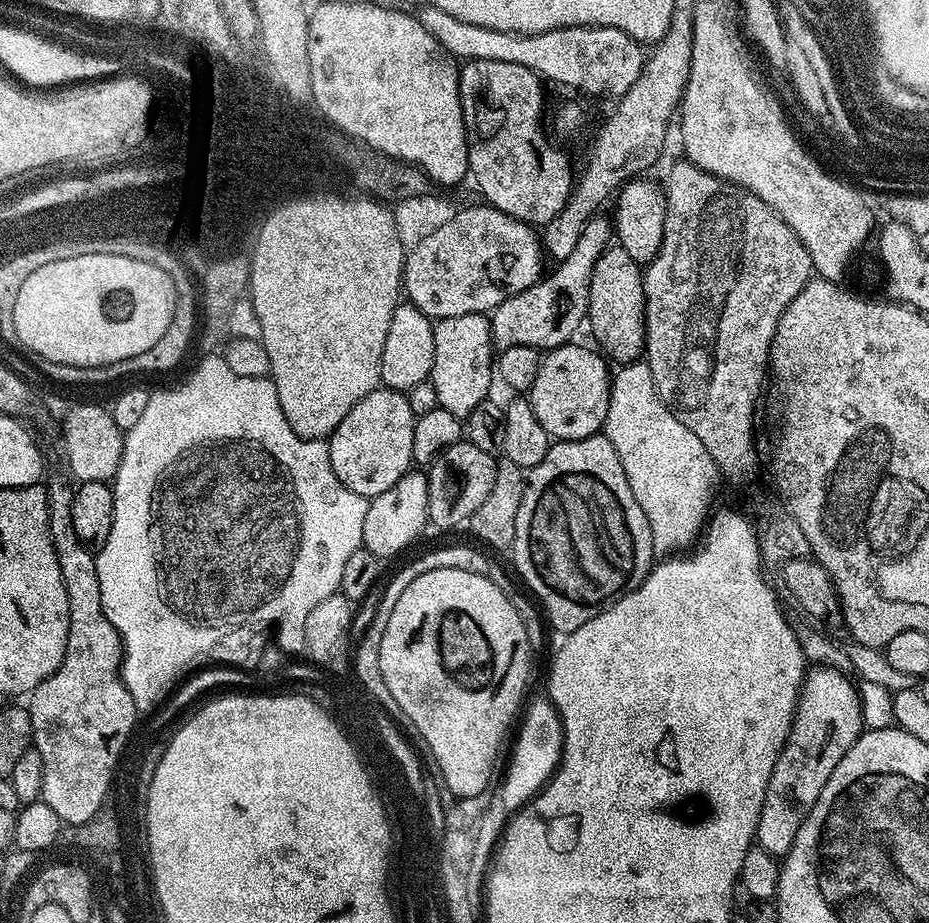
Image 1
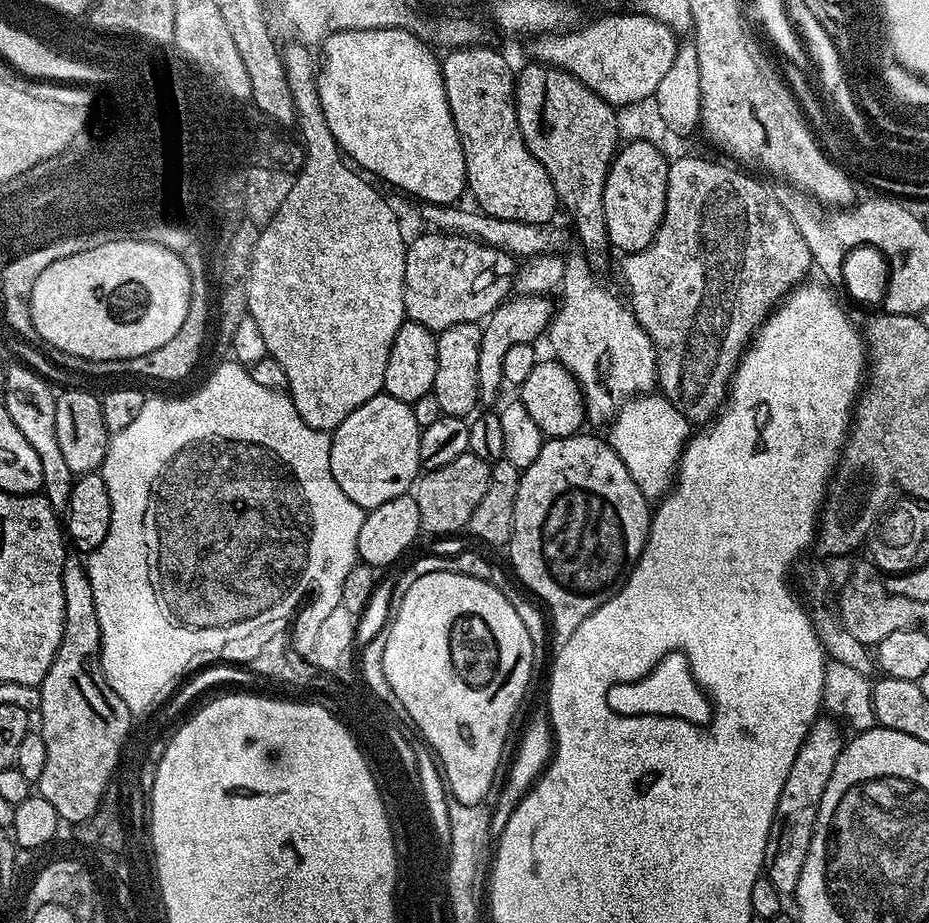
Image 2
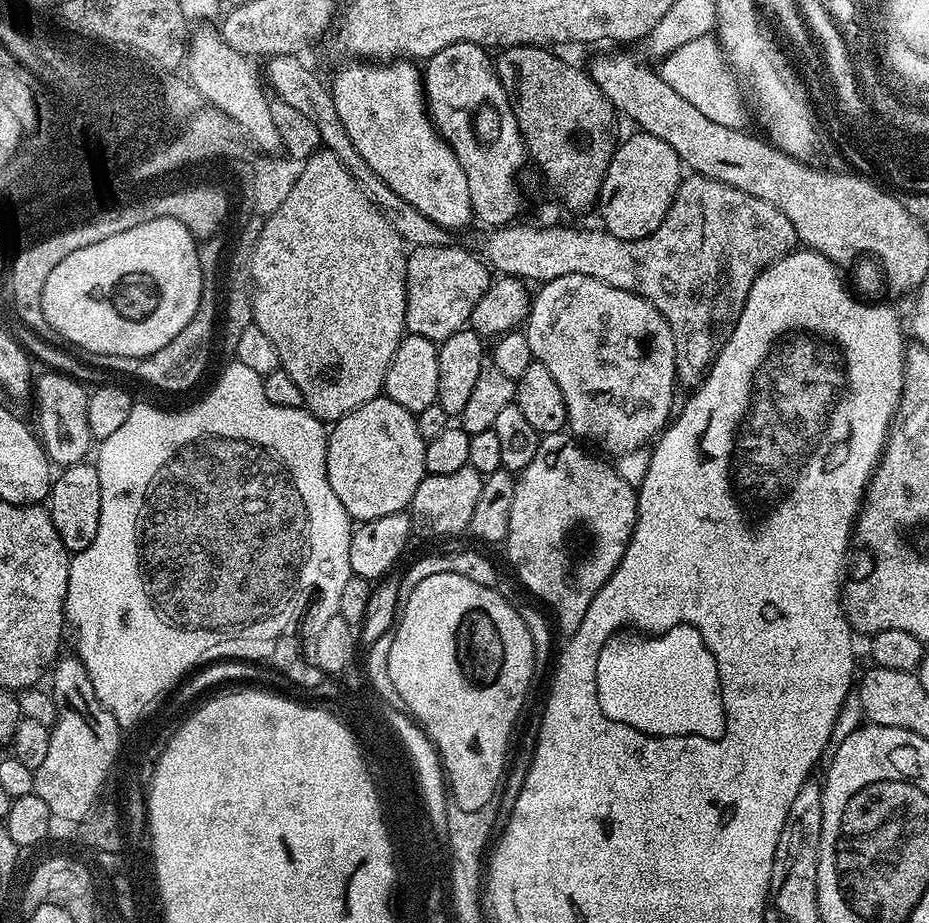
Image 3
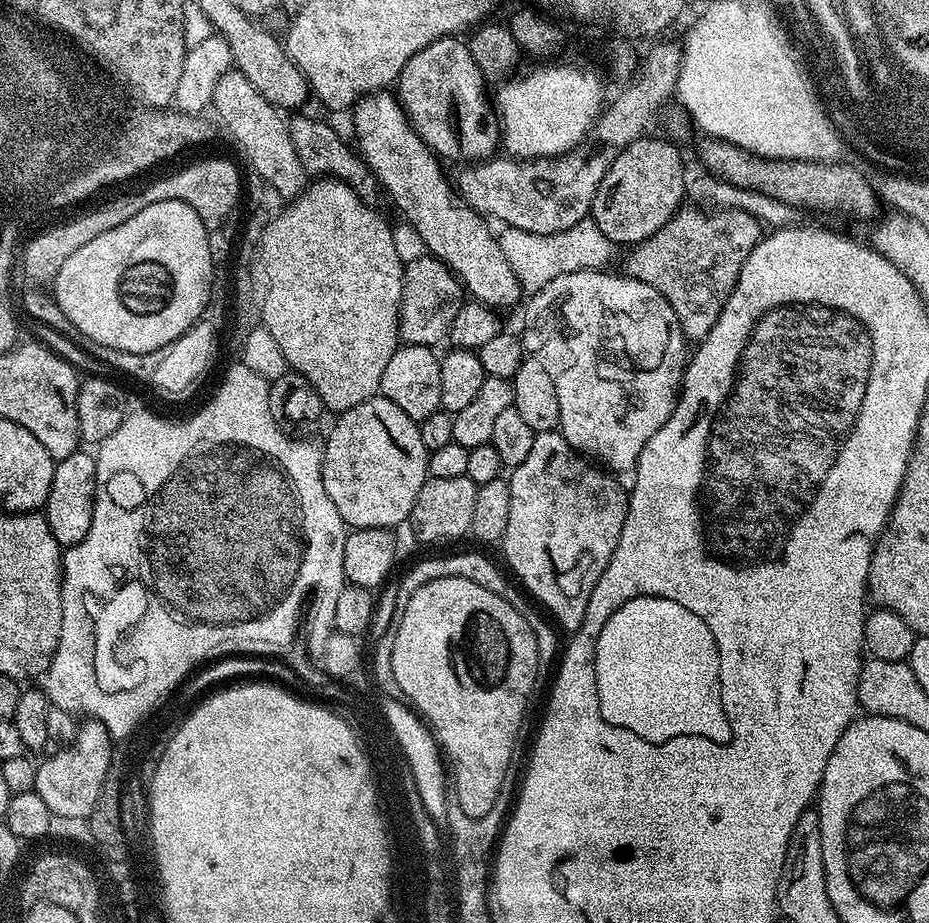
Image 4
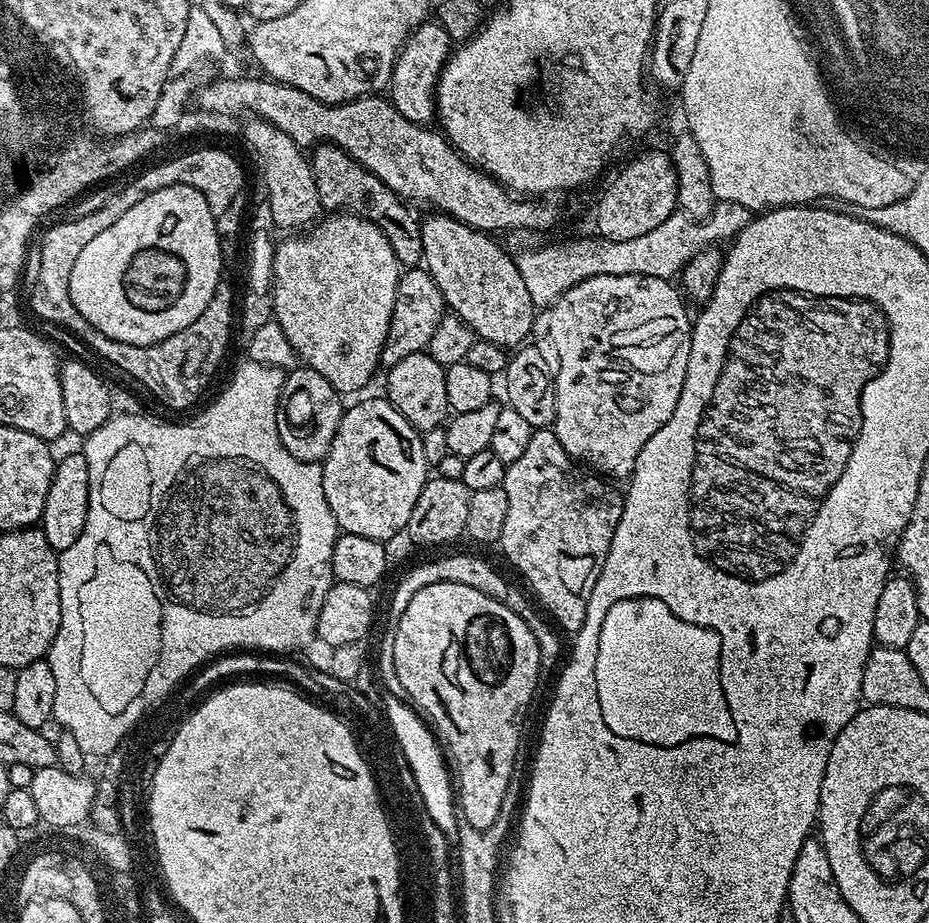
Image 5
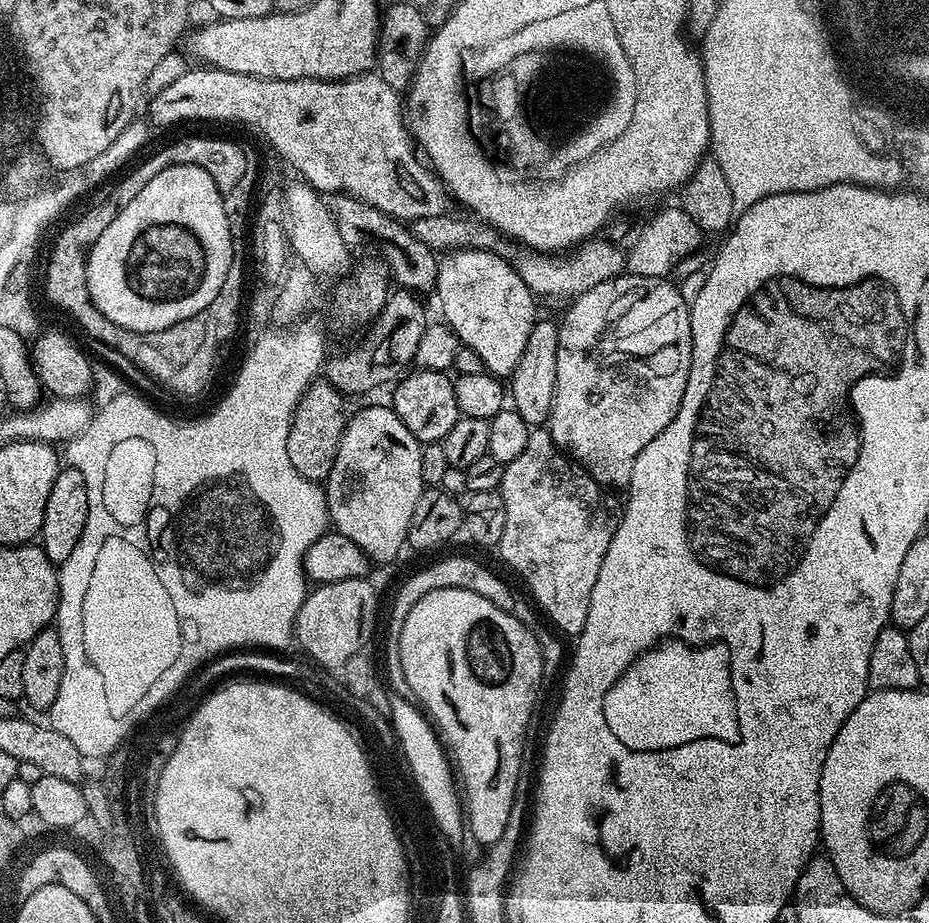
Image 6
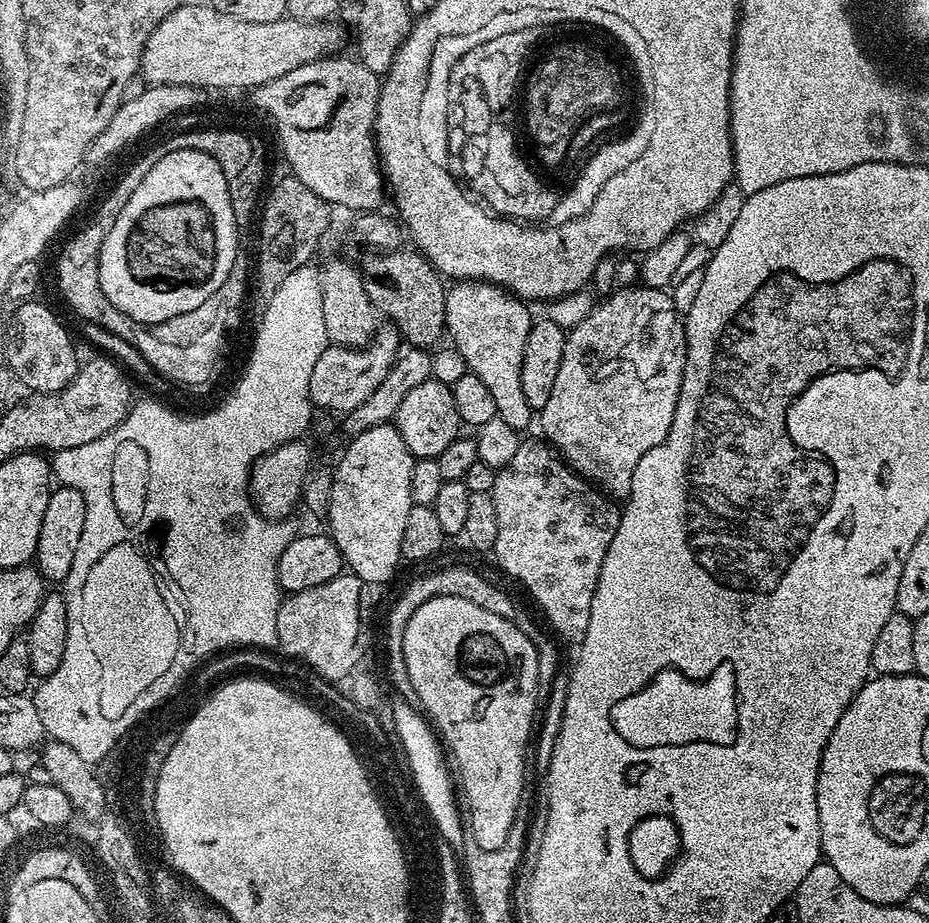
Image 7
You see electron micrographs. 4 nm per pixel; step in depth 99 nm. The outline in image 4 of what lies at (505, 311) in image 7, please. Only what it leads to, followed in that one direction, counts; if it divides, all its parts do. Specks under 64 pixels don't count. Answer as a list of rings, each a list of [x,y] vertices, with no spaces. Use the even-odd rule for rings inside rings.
[[[381,90],[362,96],[350,112],[356,127],[355,143],[368,169],[375,174],[381,189],[388,191],[409,226],[420,235],[428,247],[427,255],[441,260],[460,279],[465,293],[475,303],[493,310],[514,307],[522,297],[522,289],[514,270],[510,270],[510,262],[506,262],[506,254],[502,254],[497,233],[491,232],[489,221],[462,199],[450,176],[444,173],[445,165],[412,129],[399,99],[388,94]]]

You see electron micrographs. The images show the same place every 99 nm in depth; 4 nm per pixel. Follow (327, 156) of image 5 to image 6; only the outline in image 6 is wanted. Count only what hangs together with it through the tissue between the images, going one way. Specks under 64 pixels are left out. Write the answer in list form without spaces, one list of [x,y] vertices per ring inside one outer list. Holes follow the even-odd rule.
[[[332,194],[327,197],[326,203],[332,212],[334,222],[338,226],[338,234],[348,243],[349,249],[369,248],[381,256],[383,267],[389,277],[396,280],[401,289],[417,294],[431,293],[436,287],[438,274],[438,256],[425,242],[420,242],[410,231],[407,223],[387,216],[382,210],[371,208],[353,196]]]

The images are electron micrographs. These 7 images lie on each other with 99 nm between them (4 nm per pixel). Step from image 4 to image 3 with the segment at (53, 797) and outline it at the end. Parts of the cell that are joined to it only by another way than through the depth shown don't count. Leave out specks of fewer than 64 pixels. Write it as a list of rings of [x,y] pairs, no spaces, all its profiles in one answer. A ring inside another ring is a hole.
[[[75,654],[61,655],[50,672],[52,686],[50,693],[57,705],[57,718],[50,734],[50,747],[42,766],[34,769],[35,794],[50,806],[53,817],[57,821],[68,820],[74,822],[78,818],[89,815],[97,807],[101,799],[103,777],[112,762],[113,753],[117,747],[117,723],[114,714],[106,706],[102,706],[98,694],[94,694],[94,682],[90,682],[90,674],[86,674],[86,666]]]

